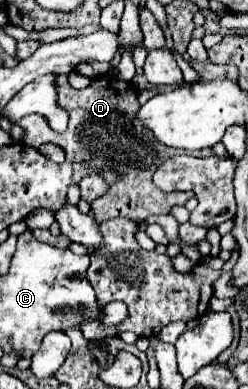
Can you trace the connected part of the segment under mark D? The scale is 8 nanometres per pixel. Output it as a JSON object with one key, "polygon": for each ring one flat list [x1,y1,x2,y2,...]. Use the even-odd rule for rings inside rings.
{"polygon":[[58,74,56,90,60,107,70,113,70,123,64,135,54,133,42,115,22,117,16,123,24,129,22,141,30,147,38,149,44,143,54,143,66,151,66,161,86,161,88,167,112,167,114,171,118,171,120,179,112,183,112,189,106,193,106,197,92,201,96,223,102,223,112,217,144,221,150,215,168,215,172,207,186,203,190,193,174,193,174,197,170,197,170,193,160,191,152,183,152,173,156,171,158,163,172,157,174,149,160,145,154,139,152,131,146,129,136,117,140,103,136,95,138,91,132,83,118,77,96,77,88,87,74,89,66,74]]}

